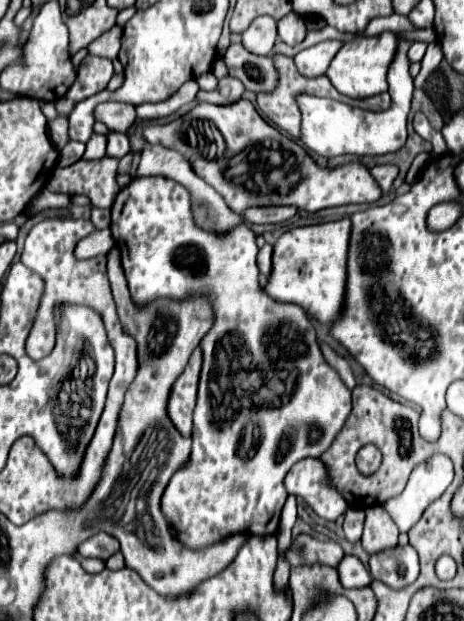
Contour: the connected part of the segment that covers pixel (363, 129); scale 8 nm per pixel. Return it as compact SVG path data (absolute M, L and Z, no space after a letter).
M398 37L396 59L388 69L388 93L392 97L392 107L388 111L371 112L351 107L333 99L322 99L298 93L296 103L302 113L302 127L300 127L300 143L322 157L336 157L336 155L384 155L398 151L406 143L406 119L408 119L408 103L412 99L412 77L408 73L408 49L412 41Z

